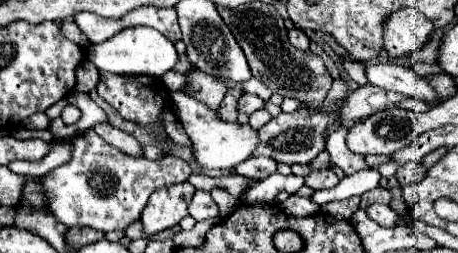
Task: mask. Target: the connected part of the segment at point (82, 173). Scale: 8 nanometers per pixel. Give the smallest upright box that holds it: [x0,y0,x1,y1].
[42,128,192,230]

